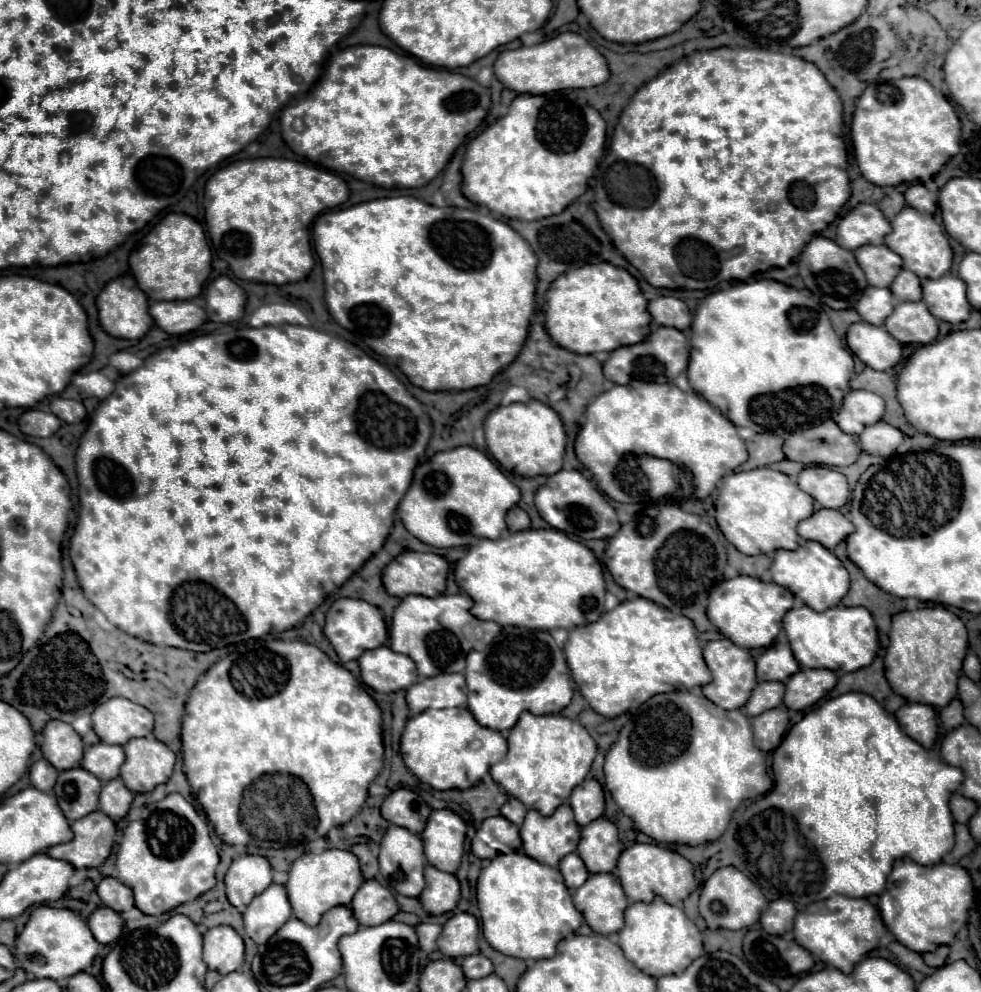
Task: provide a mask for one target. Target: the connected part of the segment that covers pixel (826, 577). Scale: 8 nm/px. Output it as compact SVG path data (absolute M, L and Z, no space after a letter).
M800 541L800 547L794 551L778 549L770 565L770 573L772 573L774 583L790 589L814 611L826 611L838 605L842 597L848 593L848 585L850 585L848 571L840 563L840 559L830 549L826 549L824 545L816 541Z

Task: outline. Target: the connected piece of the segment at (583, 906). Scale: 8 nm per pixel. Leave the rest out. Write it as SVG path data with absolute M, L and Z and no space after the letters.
M596 873L576 889L574 907L584 915L592 931L610 935L622 929L624 909L628 905L622 885L614 873Z

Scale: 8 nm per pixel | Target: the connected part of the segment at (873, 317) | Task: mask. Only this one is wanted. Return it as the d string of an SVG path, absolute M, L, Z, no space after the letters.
M866 287L866 293L862 293L856 305L860 317L872 325L884 325L892 309L894 309L894 297L890 289L878 289L878 287Z

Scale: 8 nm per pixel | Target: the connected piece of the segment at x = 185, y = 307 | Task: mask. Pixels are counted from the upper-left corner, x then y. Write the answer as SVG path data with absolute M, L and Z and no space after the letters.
M156 301L150 305L150 315L170 335L190 333L206 321L206 311L194 301Z

